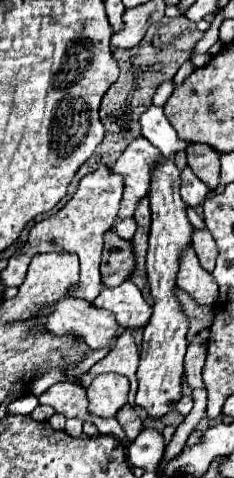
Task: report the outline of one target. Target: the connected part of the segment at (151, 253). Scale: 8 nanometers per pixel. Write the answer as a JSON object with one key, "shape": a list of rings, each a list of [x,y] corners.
{"shape":[[[171,156],[171,160],[167,160],[167,158],[165,158],[165,160],[163,160],[163,164],[159,164],[159,168],[155,168],[155,176],[153,176],[153,180],[151,180],[151,190],[149,190],[149,200],[151,200],[151,218],[153,218],[153,222],[151,222],[151,234],[149,234],[149,250],[147,250],[147,264],[145,264],[145,268],[147,268],[147,278],[149,278],[151,296],[153,296],[155,304],[153,304],[153,316],[151,316],[151,320],[147,322],[147,326],[143,328],[143,346],[141,346],[139,368],[137,368],[139,390],[137,390],[137,398],[135,398],[135,402],[137,402],[137,406],[143,406],[143,408],[149,412],[149,416],[153,416],[153,418],[161,418],[163,414],[171,412],[171,410],[175,408],[177,400],[181,398],[183,356],[185,356],[185,348],[187,348],[187,330],[189,330],[189,318],[185,316],[185,312],[183,312],[183,308],[181,308],[181,304],[179,304],[179,298],[177,298],[177,294],[175,294],[175,276],[177,276],[177,272],[179,272],[179,256],[183,254],[183,250],[185,250],[185,248],[187,248],[187,244],[191,242],[191,232],[193,232],[193,226],[191,226],[191,224],[189,224],[189,220],[187,220],[187,214],[185,214],[185,204],[183,204],[183,200],[181,200],[181,196],[179,196],[179,168],[175,166],[175,162],[173,162],[173,156]]]}

